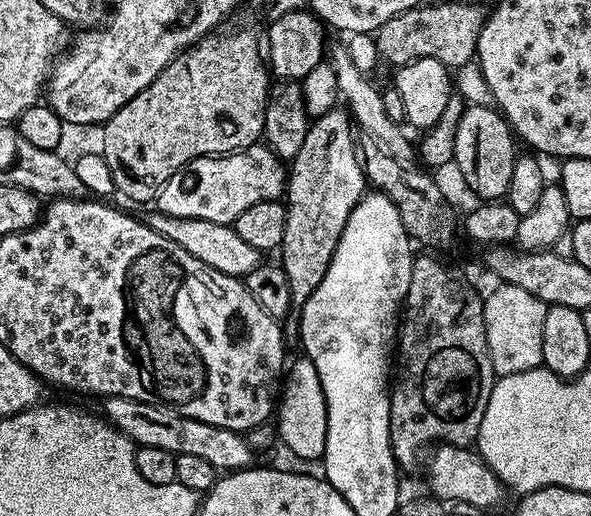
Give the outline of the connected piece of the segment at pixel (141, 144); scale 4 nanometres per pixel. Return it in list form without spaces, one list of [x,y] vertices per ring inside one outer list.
[[[233,28],[230,32],[221,32],[214,30],[208,35],[202,37],[191,48],[185,49],[184,52],[170,62],[170,64],[159,73],[155,82],[147,86],[131,102],[127,102],[116,112],[111,119],[106,120],[101,132],[101,145],[99,151],[105,157],[109,173],[113,179],[113,187],[119,193],[122,192],[129,200],[149,200],[152,201],[160,192],[161,187],[167,183],[170,178],[178,175],[182,170],[181,167],[192,165],[194,160],[200,156],[219,156],[230,152],[239,152],[243,148],[249,148],[252,144],[258,143],[262,139],[265,131],[265,105],[269,102],[269,93],[271,91],[271,69],[267,63],[266,53],[263,51],[263,40],[257,37],[257,32],[253,28]]]

